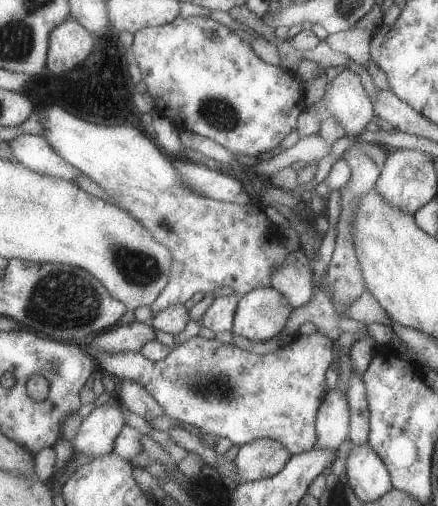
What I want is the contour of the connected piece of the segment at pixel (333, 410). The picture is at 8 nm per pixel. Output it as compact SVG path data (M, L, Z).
M327 389L315 414L316 449L336 450L349 434L349 408L346 397Z

